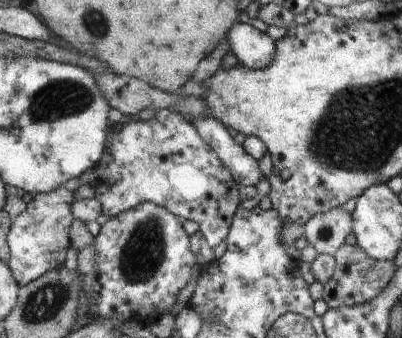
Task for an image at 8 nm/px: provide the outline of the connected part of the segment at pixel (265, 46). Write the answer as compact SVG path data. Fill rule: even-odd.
M236 21L227 39L239 62L254 70L267 67L276 57L275 40L267 32L258 32L250 23Z

